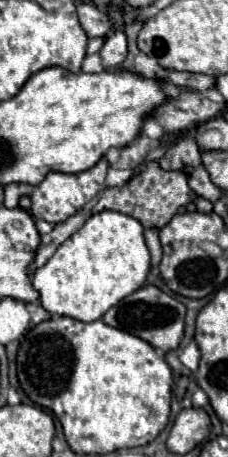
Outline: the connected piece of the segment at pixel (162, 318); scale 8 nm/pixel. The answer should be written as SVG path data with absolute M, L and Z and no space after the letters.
M145 284L139 290L135 290L133 294L129 294L127 298L123 298L117 306L107 310L103 320L105 320L105 324L109 324L113 328L119 328L133 336L143 338L153 348L161 348L167 352L167 350L177 348L183 338L185 306L179 300L175 300L173 296L165 294L161 288L157 288L153 284Z

